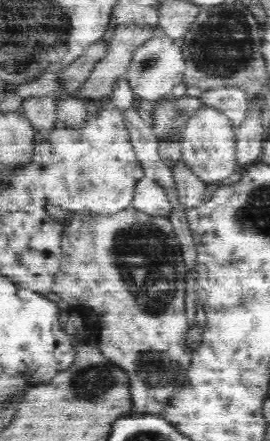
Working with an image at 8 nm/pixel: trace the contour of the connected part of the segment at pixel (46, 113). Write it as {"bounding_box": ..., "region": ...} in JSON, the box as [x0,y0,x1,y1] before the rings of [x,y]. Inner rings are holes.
{"bounding_box":[19,96,58,132],"region":[[[32,96],[23,100],[19,110],[32,122],[36,132],[50,131],[58,120],[57,99]]]}

